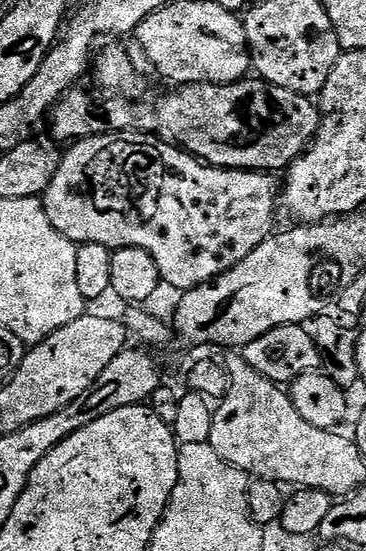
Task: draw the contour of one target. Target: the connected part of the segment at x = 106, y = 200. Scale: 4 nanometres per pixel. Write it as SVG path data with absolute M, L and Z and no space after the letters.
M111 132L101 136L88 136L85 140L75 141L72 148L63 153L60 166L48 189L44 191L42 203L46 210L46 218L67 240L79 246L82 244L101 244L110 249L117 248L141 248L146 250L154 258L154 262L160 268L160 279L165 285L172 288L180 288L181 293L186 293L192 288L200 287L209 283L216 276L231 267L237 266L255 247L261 246L262 242L274 232L272 223L276 220L276 204L278 208L278 184L267 172L250 172L239 168L211 168L203 160L196 159L191 152L185 152L183 148L158 136L152 136L148 132Z

